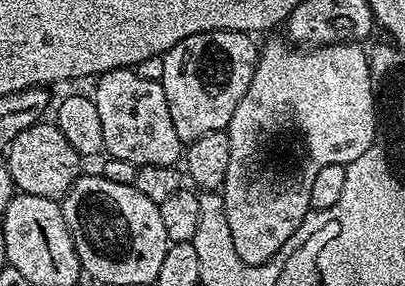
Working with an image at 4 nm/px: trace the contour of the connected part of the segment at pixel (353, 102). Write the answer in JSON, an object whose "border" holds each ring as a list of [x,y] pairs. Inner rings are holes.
{"border":[[[277,37],[260,46],[255,75],[247,87],[247,95],[239,99],[239,107],[235,107],[235,115],[231,115],[227,130],[231,160],[227,162],[227,179],[223,186],[231,243],[235,243],[235,255],[239,255],[245,265],[262,265],[271,260],[283,247],[283,243],[295,235],[299,223],[303,223],[311,211],[308,192],[301,191],[294,195],[293,201],[285,201],[293,181],[289,177],[281,177],[281,165],[273,154],[280,147],[281,141],[289,141],[298,133],[313,167],[347,166],[359,159],[359,155],[374,148],[376,141],[373,140],[377,137],[377,105],[373,102],[375,77],[369,67],[369,54],[361,48],[357,43],[342,43],[318,45],[302,51],[288,40],[280,41]]]}

